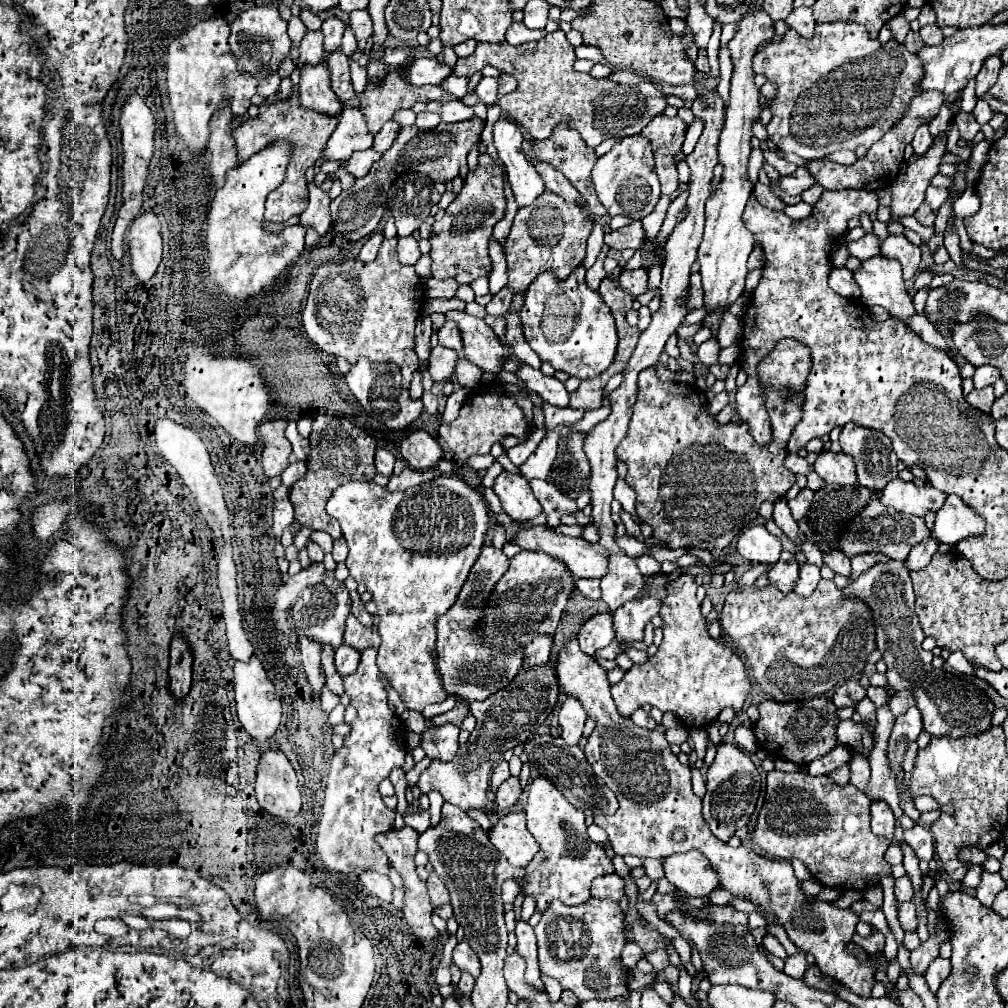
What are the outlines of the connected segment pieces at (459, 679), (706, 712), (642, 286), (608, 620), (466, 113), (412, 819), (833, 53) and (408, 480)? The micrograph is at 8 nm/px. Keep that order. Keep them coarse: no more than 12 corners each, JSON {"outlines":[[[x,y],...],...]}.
{"outlines":[[[484,546],[456,604],[436,622],[444,690],[488,698],[522,668],[522,650],[498,652],[470,634],[508,570]],[[692,574],[668,586],[664,640],[612,698],[708,726],[750,690],[730,644],[710,638]],[[644,268],[624,270],[620,286],[632,294],[648,290],[648,272]],[[612,614],[592,616],[578,632],[590,656],[614,638]],[[460,100],[442,104],[442,122],[462,122],[474,116]],[[429,810],[404,815],[405,825],[422,834],[430,826]],[[862,24],[752,58],[768,138],[818,160],[900,120],[922,62]],[[404,468],[392,476],[388,490],[406,490],[434,478],[434,470]]]}

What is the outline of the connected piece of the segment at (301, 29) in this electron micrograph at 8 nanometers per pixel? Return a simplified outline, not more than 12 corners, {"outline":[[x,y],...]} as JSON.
{"outline":[[300,18],[296,26],[288,26],[290,40],[294,42],[292,58],[298,60],[298,44],[306,34],[306,26]]}

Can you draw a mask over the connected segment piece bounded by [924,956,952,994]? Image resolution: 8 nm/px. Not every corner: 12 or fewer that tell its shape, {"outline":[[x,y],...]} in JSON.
{"outline":[[935,958],[924,973],[931,992],[937,992],[951,973],[949,959]]}

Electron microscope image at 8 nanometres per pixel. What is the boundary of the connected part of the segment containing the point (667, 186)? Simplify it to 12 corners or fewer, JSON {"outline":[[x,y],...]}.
{"outline":[[656,116],[642,130],[652,144],[662,194],[678,188],[676,154],[686,122]]}

